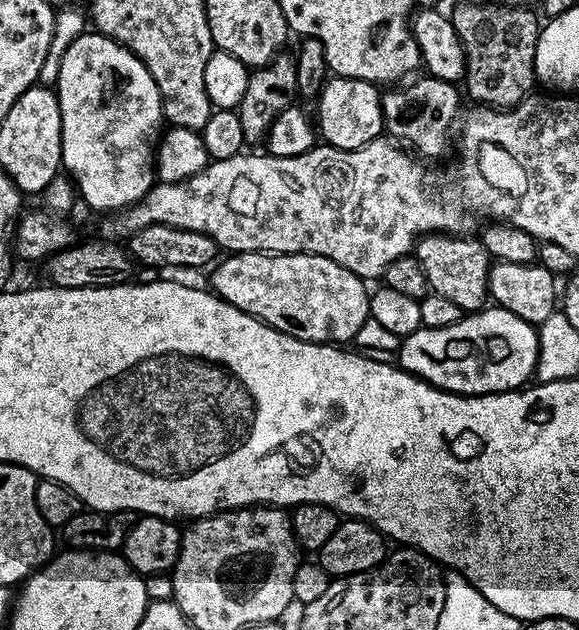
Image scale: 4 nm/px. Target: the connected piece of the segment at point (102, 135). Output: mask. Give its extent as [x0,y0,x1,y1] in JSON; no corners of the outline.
[55,31,163,211]

